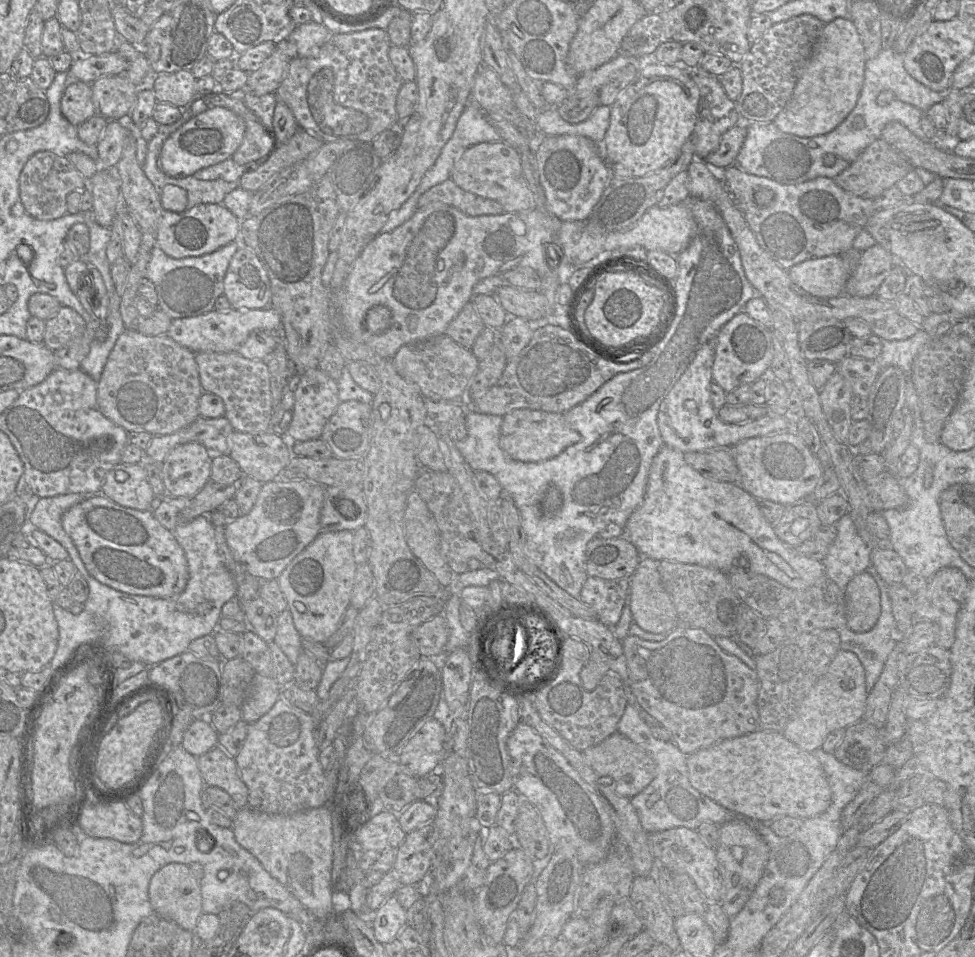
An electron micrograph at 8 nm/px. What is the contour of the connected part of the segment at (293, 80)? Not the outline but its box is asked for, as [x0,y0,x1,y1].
[275,29,404,143]

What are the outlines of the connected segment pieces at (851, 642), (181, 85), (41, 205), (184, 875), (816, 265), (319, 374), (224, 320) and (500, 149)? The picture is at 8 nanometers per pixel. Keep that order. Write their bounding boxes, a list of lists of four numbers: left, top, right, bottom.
[[840,580,896,693],[149,70,196,109],[19,151,87,220],[149,863,202,931],[787,256,849,298],[286,368,340,442],[167,307,282,353],[450,139,534,212]]

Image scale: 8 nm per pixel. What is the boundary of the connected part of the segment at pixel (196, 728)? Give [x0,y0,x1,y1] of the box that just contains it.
[181,719,218,758]

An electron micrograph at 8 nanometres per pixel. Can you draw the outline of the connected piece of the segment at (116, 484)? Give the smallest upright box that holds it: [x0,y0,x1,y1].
[101,463,154,510]

